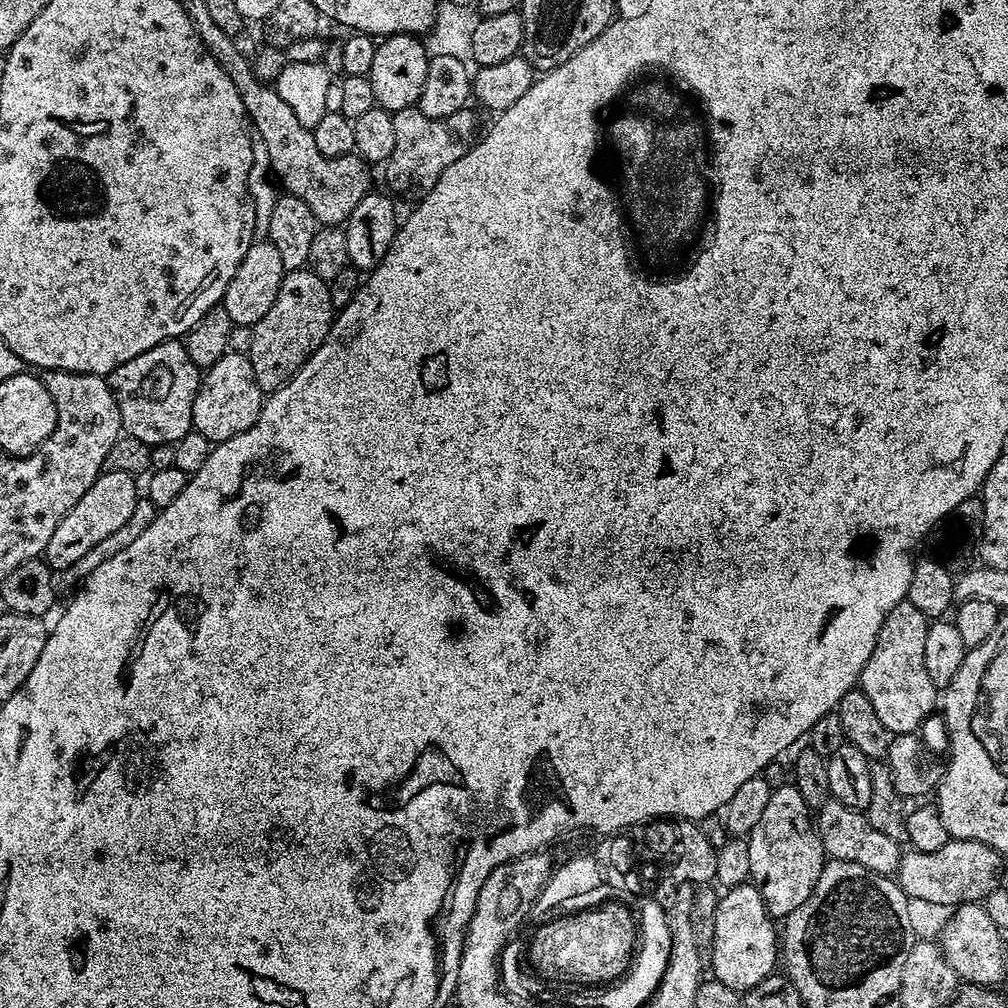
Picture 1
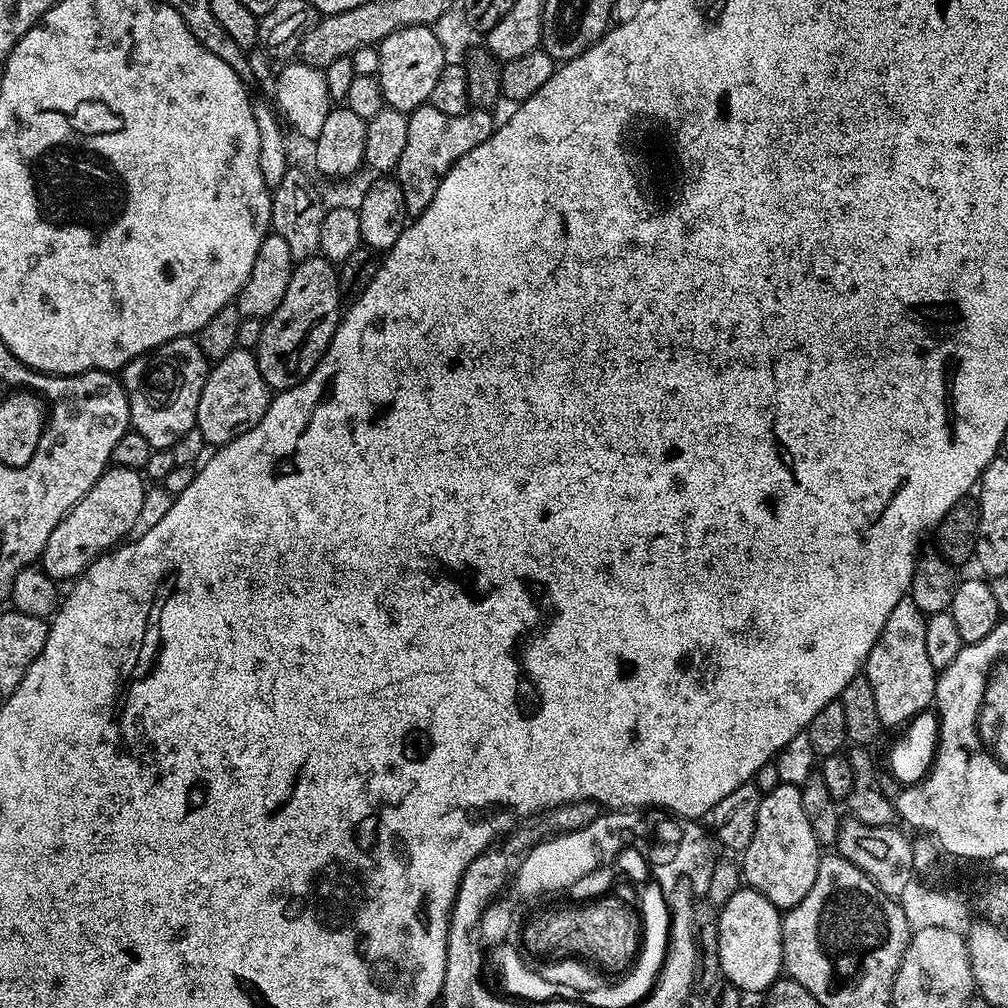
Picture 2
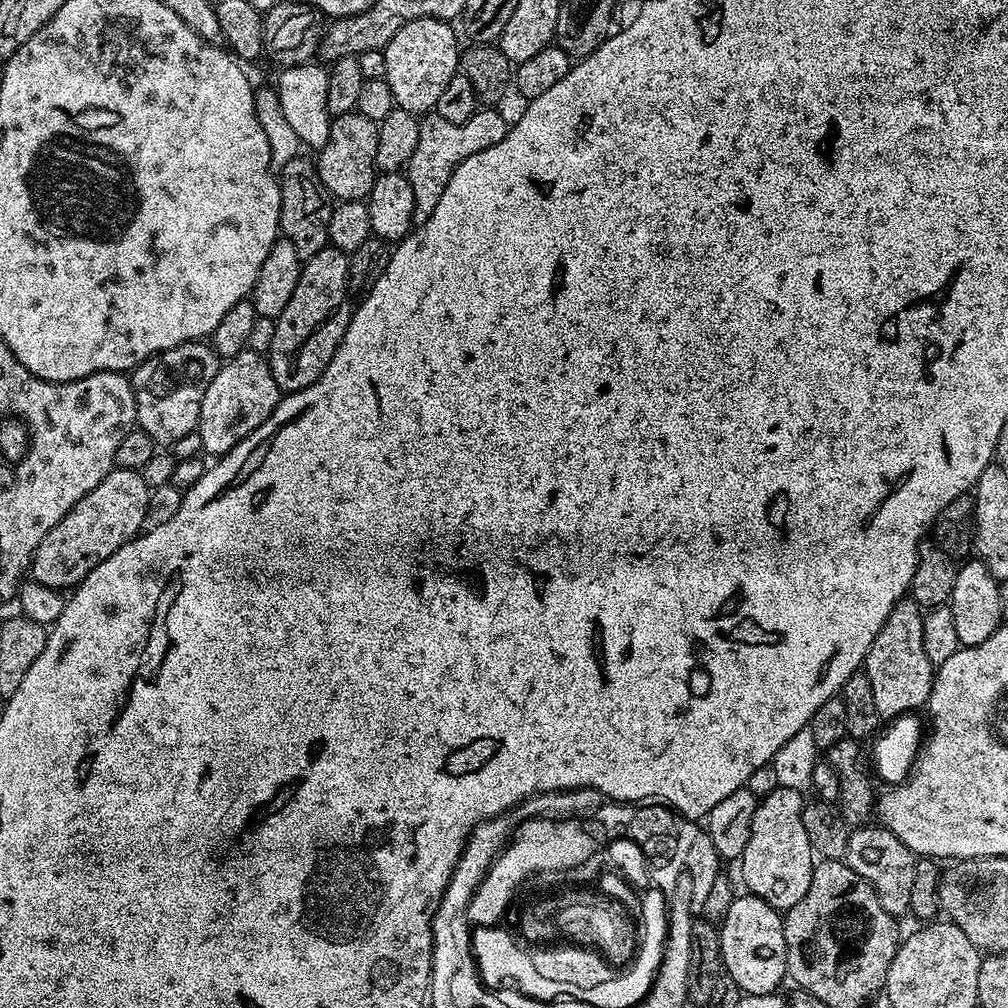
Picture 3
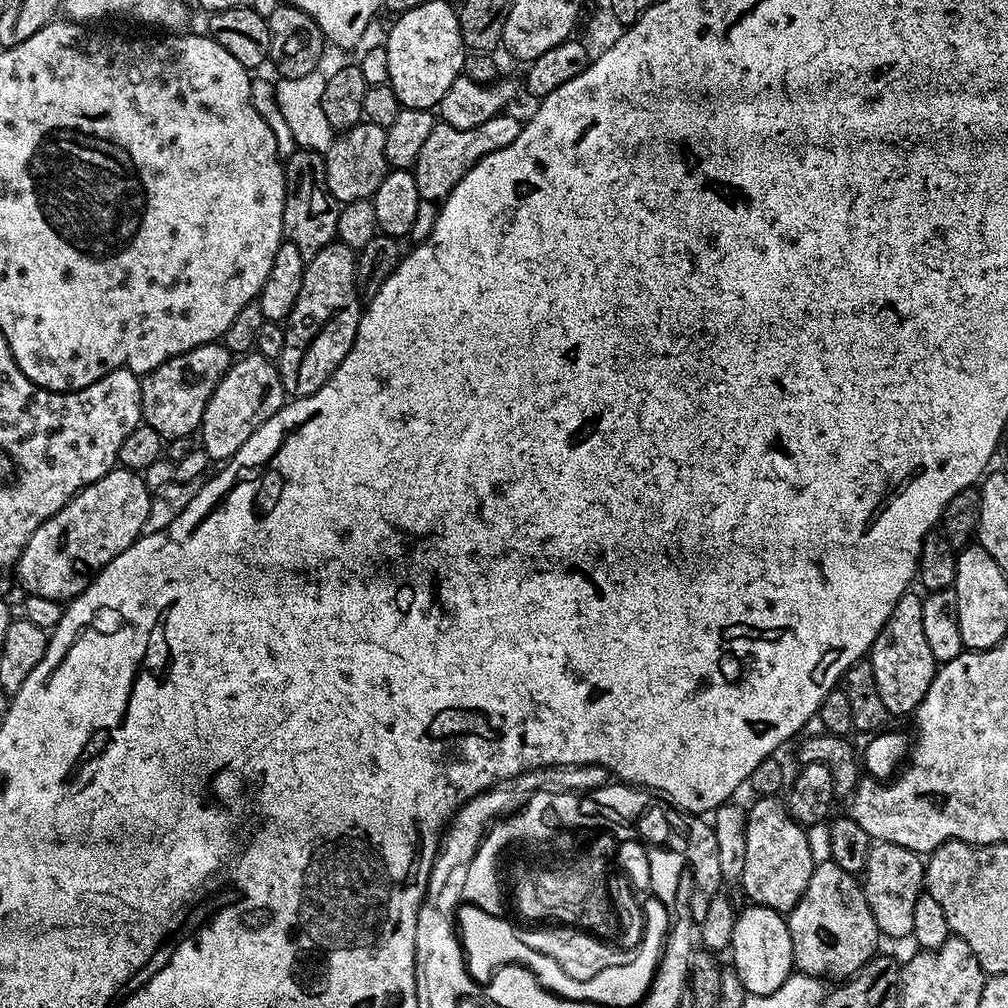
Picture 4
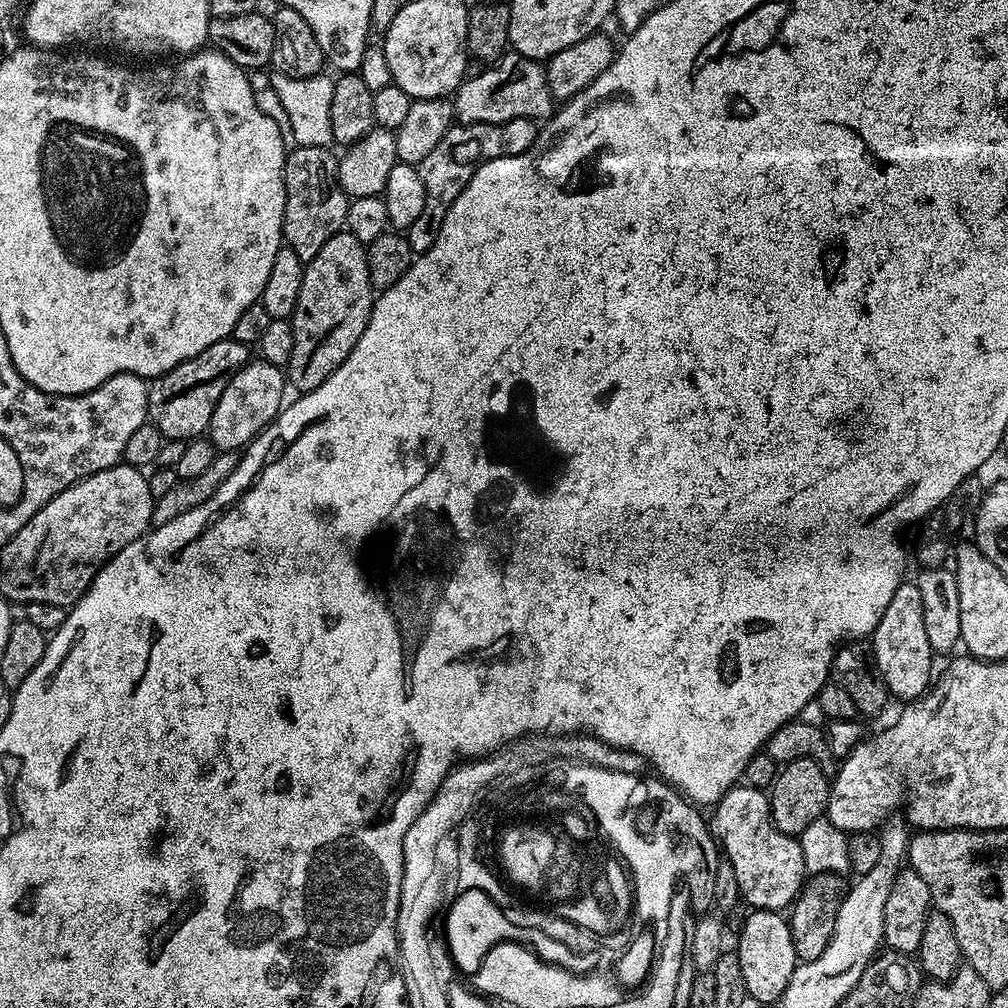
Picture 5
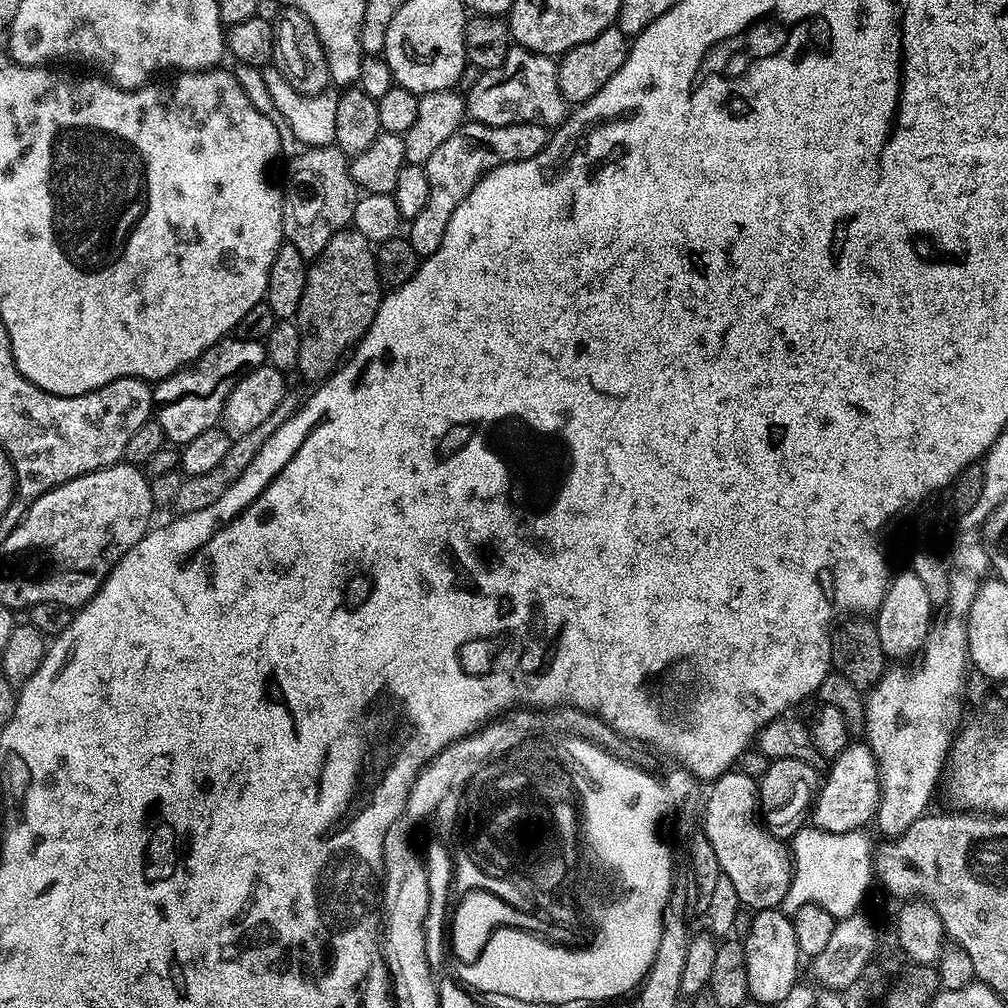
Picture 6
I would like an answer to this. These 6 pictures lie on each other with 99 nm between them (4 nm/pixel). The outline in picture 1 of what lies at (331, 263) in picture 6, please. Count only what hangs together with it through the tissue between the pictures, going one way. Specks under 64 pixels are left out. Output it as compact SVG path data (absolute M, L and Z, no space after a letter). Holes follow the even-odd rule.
M307 266L284 273L274 306L270 306L270 311L257 324L251 325L252 341L246 354L254 366L254 378L265 394L277 392L283 384L292 381L314 350L322 346L333 319L328 281L318 278Z

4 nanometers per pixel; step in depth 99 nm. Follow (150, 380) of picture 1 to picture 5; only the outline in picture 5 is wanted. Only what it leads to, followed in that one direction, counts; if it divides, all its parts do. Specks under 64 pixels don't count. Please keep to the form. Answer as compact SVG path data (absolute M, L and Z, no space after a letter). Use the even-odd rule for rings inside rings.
M231 338L206 346L202 354L182 361L174 370L155 377L148 385L148 420L170 440L195 440L208 431L210 414L222 398L222 390L238 369L249 363L249 345Z

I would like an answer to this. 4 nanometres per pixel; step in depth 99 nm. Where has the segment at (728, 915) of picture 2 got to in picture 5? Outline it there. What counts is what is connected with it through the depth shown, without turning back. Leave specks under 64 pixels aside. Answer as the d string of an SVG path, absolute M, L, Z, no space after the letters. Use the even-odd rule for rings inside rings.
M776 910L749 911L746 926L738 934L740 945L734 948L742 962L742 978L746 978L748 995L760 1004L775 1005L779 1001L798 963L789 921L780 916L783 915Z

